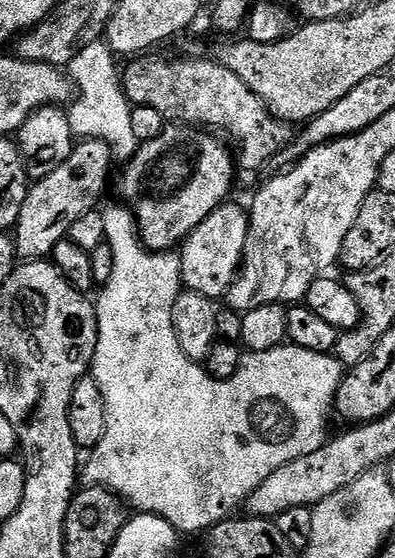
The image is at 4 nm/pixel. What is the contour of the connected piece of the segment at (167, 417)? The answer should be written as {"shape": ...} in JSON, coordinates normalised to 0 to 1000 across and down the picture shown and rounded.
{"shape":[[[322,366],[284,367],[261,376],[268,392],[268,437],[278,450],[289,450],[289,493],[251,520],[253,539],[241,541],[243,577],[248,579],[248,615],[243,634],[233,645],[228,672],[248,686],[258,701],[258,715],[268,722],[268,780],[258,780],[258,794],[230,806],[225,823],[208,841],[213,855],[225,871],[278,876],[286,884],[311,891],[316,900],[337,914],[357,921],[385,921],[425,932],[458,957],[506,955],[514,957],[539,948],[554,934],[575,934],[590,925],[597,910],[615,907],[628,889],[673,858],[673,851],[691,848],[704,837],[722,833],[727,826],[754,823],[765,815],[785,815],[785,808],[805,808],[823,790],[833,789],[830,746],[838,749],[851,724],[851,703],[871,685],[873,656],[851,645],[841,633],[808,633],[805,629],[775,629],[765,622],[737,615],[709,618],[684,629],[661,633],[628,633],[610,645],[608,663],[580,683],[547,683],[527,670],[514,652],[486,647],[461,629],[451,615],[451,600],[441,593],[435,577],[435,552],[446,541],[446,530],[461,522],[456,500],[456,457],[453,452],[428,450],[423,453],[390,453],[365,441],[354,430],[354,414],[344,409],[344,389]]]}

